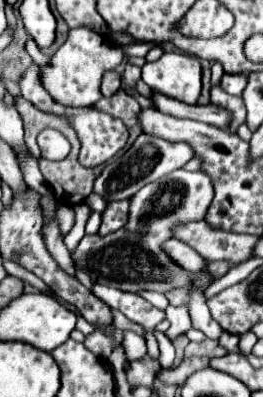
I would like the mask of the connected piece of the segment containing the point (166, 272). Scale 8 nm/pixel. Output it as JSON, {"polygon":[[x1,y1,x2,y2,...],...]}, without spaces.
{"polygon":[[183,169,173,171,131,197,129,219,125,227,109,235,85,235,75,251,71,251,71,259,93,279,93,283,121,291,167,293,179,287,187,287,187,283,191,283,191,273,181,269,163,251,161,245,173,237,175,227,201,221,211,199,213,187,203,173,189,173]]}

